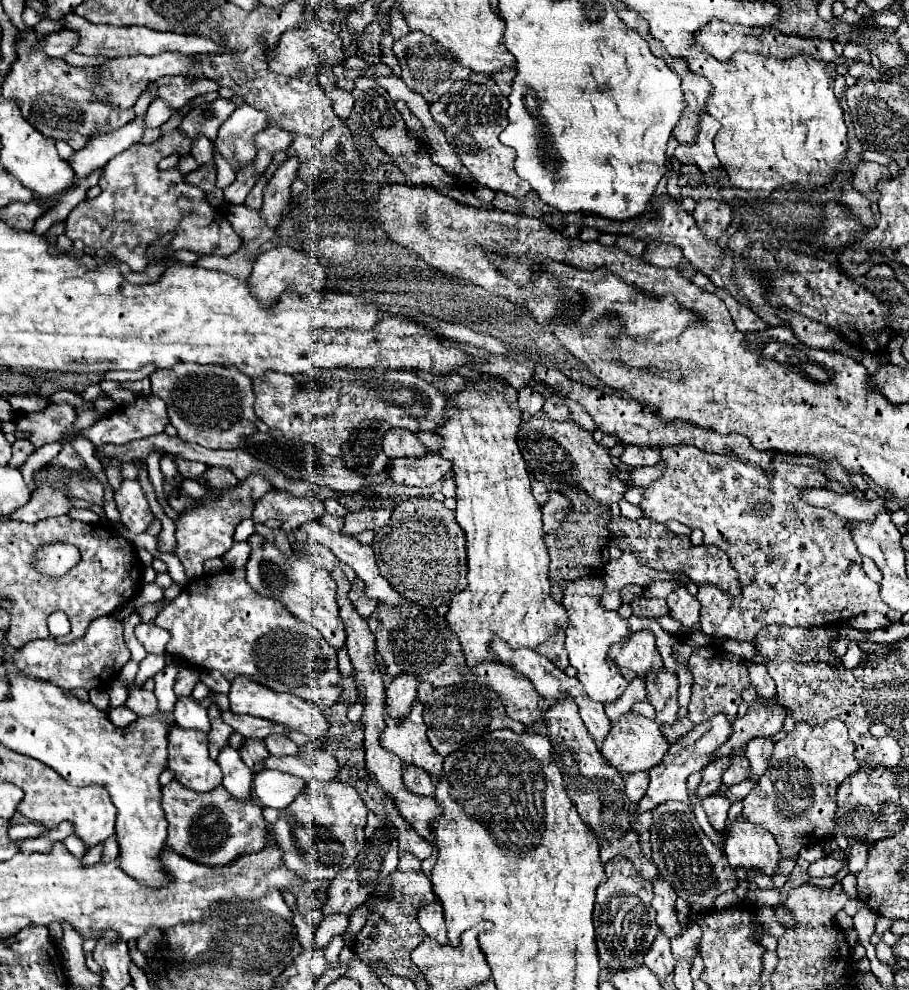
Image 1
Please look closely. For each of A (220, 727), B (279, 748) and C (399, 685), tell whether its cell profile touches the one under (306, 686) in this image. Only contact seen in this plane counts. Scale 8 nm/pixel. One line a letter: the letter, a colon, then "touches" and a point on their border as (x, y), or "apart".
A: apart
B: apart
C: apart

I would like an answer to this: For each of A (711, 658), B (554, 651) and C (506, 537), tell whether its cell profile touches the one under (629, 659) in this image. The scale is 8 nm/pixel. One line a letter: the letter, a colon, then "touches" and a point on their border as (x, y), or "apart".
A: apart
B: apart
C: apart

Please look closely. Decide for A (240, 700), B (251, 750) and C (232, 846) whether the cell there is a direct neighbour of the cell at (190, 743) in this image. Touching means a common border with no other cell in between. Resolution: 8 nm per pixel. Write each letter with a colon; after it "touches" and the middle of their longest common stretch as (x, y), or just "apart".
A: apart
B: apart
C: touches (195, 790)

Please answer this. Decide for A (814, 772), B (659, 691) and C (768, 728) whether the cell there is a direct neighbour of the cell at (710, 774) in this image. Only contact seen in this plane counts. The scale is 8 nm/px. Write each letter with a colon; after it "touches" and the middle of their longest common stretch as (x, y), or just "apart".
A: apart
B: apart
C: touches (723, 754)

